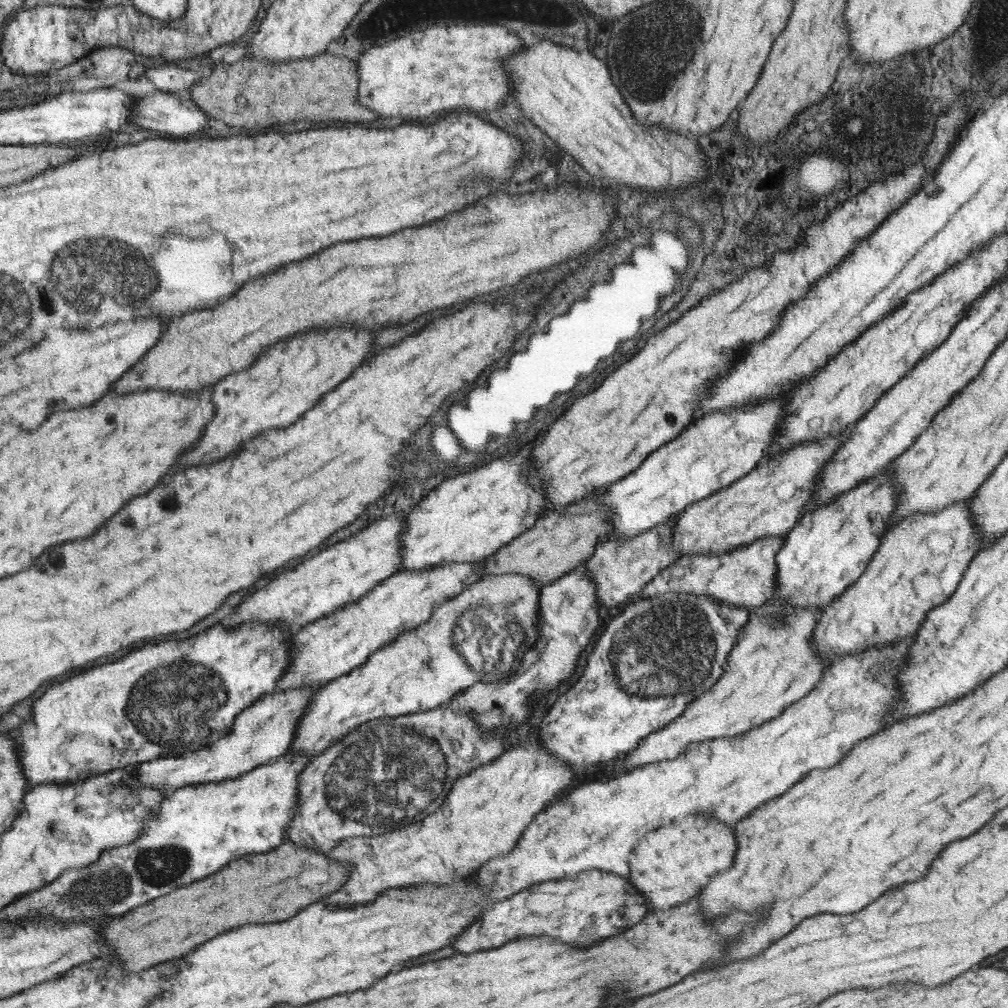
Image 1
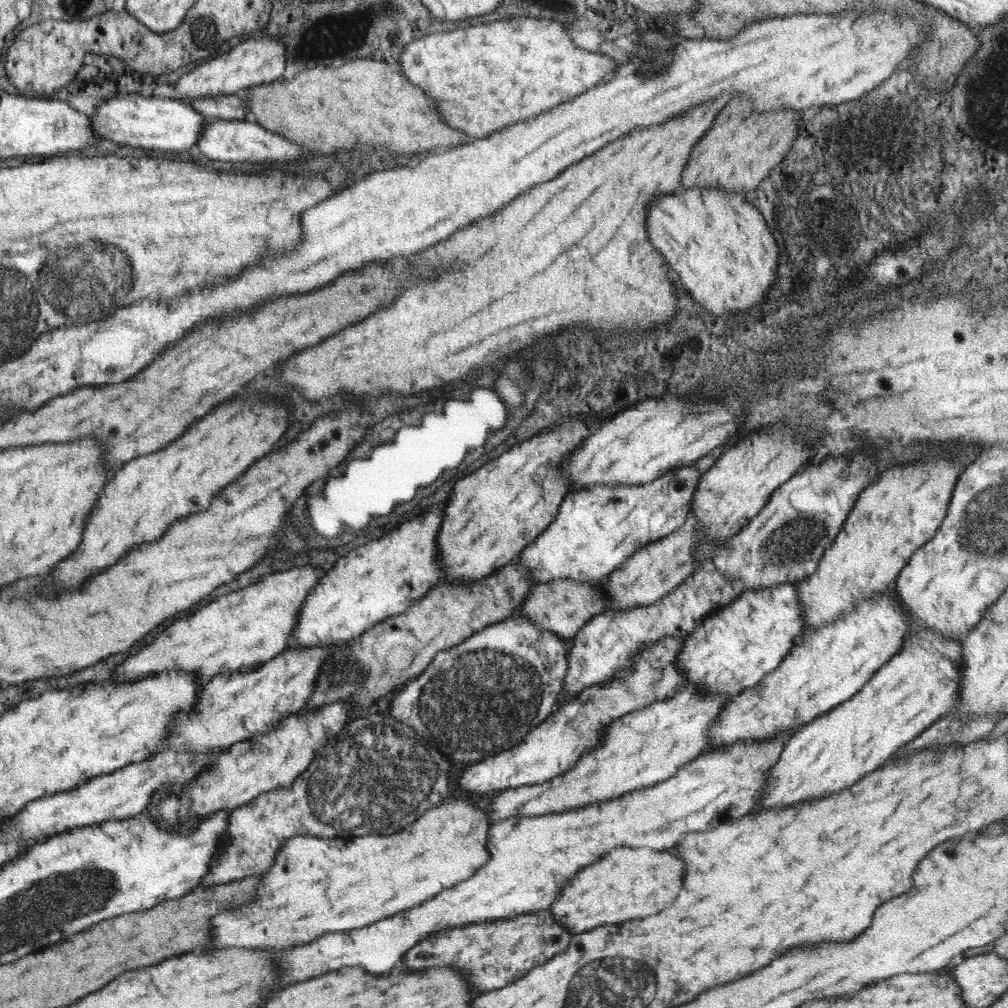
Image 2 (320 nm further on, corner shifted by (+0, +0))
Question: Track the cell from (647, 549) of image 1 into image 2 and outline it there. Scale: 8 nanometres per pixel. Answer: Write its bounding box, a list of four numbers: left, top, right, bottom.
[511,577,609,638]

